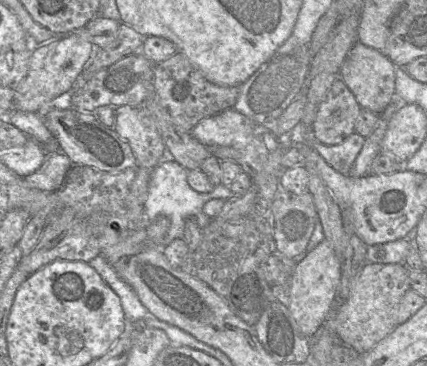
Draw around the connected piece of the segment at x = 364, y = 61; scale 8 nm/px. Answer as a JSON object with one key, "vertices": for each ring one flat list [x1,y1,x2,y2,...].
{"vertices":[[357,42,341,66,340,78,362,109,380,115,395,99,395,70,383,52]]}

